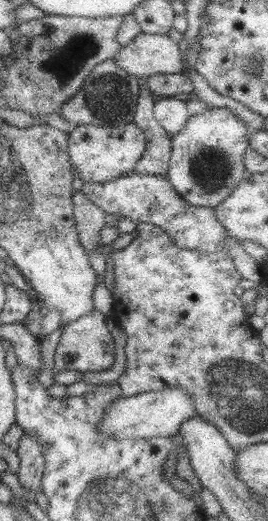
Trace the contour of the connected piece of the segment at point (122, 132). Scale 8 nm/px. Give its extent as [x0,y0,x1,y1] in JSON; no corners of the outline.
[68,121,146,183]

